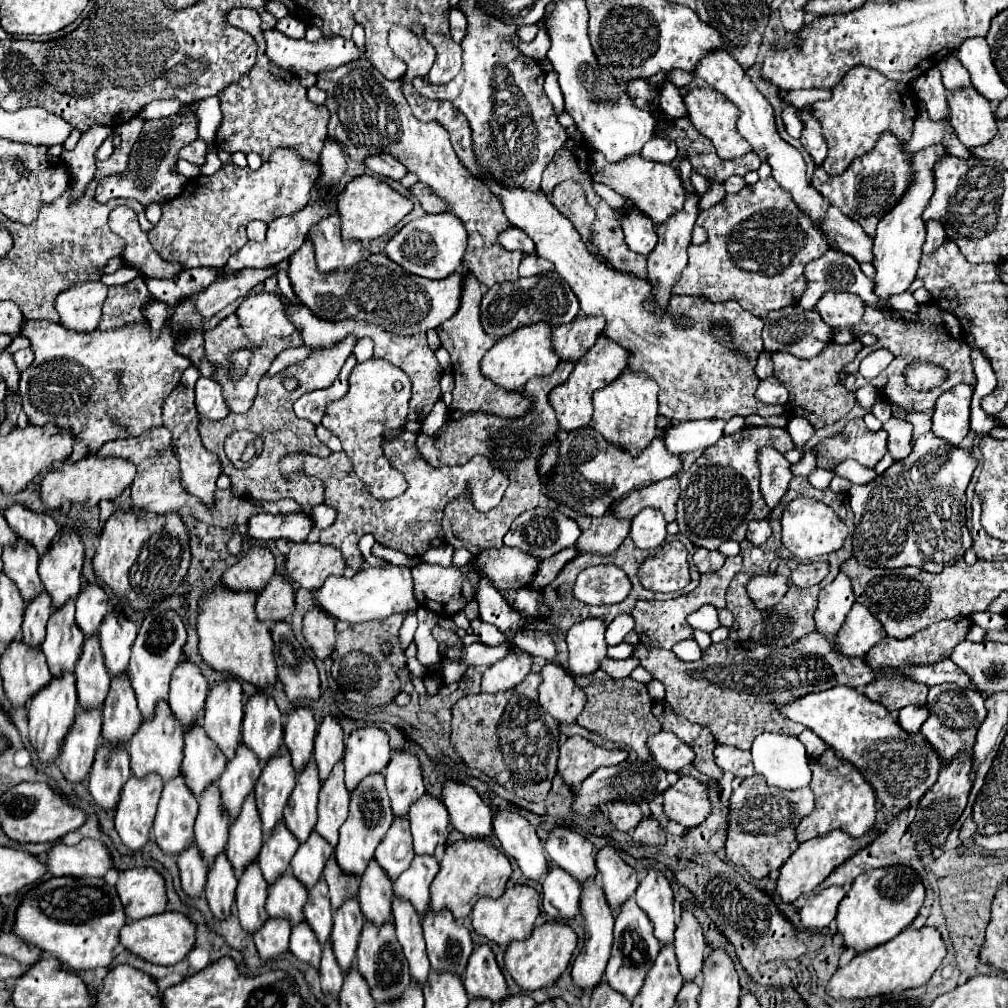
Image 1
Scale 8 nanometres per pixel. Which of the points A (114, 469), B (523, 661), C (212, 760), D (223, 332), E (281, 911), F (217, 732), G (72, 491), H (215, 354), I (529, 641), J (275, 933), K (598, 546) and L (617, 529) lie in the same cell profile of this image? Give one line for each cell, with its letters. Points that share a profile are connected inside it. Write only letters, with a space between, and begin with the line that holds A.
A G
B
C
D H
E
F
I
J
K L

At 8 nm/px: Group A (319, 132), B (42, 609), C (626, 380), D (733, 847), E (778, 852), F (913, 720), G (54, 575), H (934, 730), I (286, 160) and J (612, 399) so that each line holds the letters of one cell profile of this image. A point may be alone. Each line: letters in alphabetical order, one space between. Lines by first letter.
A
B
C J
D E
F
G
H
I

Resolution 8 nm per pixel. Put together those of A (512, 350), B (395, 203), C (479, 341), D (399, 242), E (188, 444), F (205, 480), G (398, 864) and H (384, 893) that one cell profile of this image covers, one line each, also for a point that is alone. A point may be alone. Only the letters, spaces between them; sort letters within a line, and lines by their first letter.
A
B
C
D
E F
G
H

